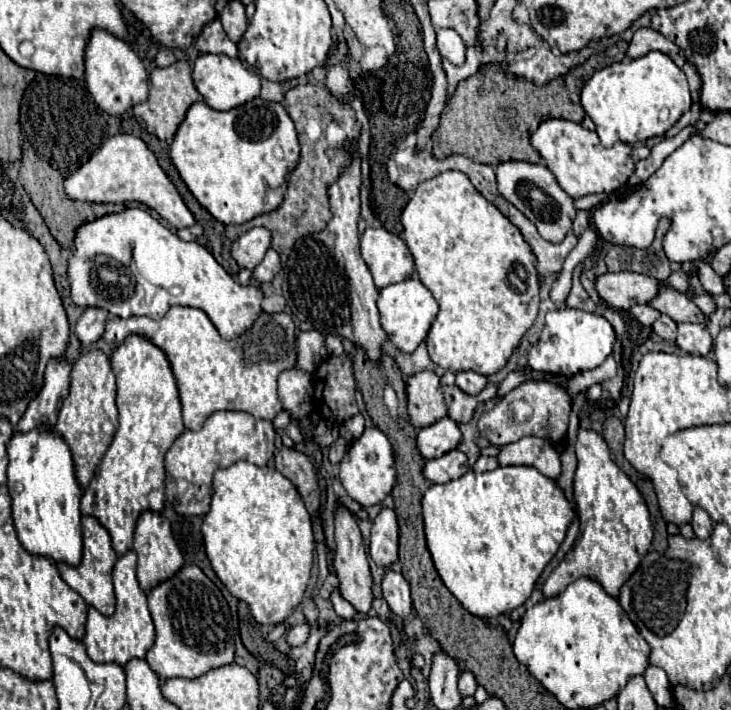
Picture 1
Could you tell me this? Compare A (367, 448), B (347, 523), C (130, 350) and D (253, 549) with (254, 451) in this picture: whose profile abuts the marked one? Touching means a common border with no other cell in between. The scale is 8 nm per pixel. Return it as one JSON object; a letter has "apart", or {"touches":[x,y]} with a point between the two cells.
{"A":"apart","B":"apart","C":{"touches":[164,464]},"D":{"touches":[225,467]}}

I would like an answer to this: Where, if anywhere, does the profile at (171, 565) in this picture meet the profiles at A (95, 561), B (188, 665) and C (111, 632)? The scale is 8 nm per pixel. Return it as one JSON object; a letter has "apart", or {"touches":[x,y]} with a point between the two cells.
{"A":"apart","B":{"touches":[166,579]},"C":{"touches":[136,572]}}

